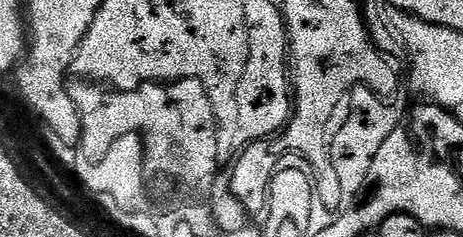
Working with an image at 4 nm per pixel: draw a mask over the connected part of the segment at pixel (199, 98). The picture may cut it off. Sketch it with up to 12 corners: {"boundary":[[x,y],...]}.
{"boundary":[[199,79],[133,91],[70,80],[74,174],[133,137],[145,183],[211,175],[215,118]]}

